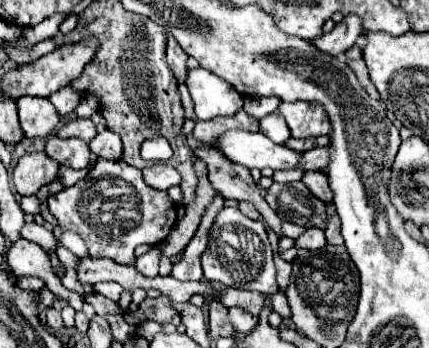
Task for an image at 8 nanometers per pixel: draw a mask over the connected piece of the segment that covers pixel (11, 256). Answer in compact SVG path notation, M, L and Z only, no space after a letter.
M16 240L8 250L6 250L6 262L10 270L20 278L20 276L38 276L46 280L46 288L54 292L54 296L65 299L76 312L83 307L82 298L76 293L63 287L62 282L52 270L50 258L44 248L40 248L34 242L28 240Z

